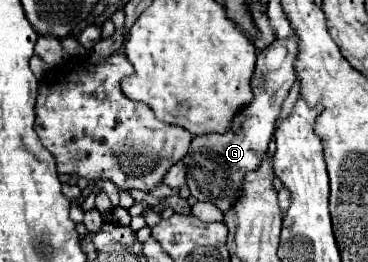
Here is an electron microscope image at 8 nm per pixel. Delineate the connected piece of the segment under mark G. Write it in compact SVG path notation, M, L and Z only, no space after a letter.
M294 33L286 39L276 39L276 43L260 51L256 69L250 81L254 91L254 101L242 107L234 115L232 127L226 133L222 135L208 133L192 139L190 151L182 161L186 167L186 185L190 187L190 193L198 201L208 199L222 213L226 213L242 197L244 177L246 173L256 171L260 167L262 157L268 149L268 143L272 141L274 123L280 117L282 101L288 97L288 91L296 81L296 67L294 67L296 57L298 57L298 37Z

